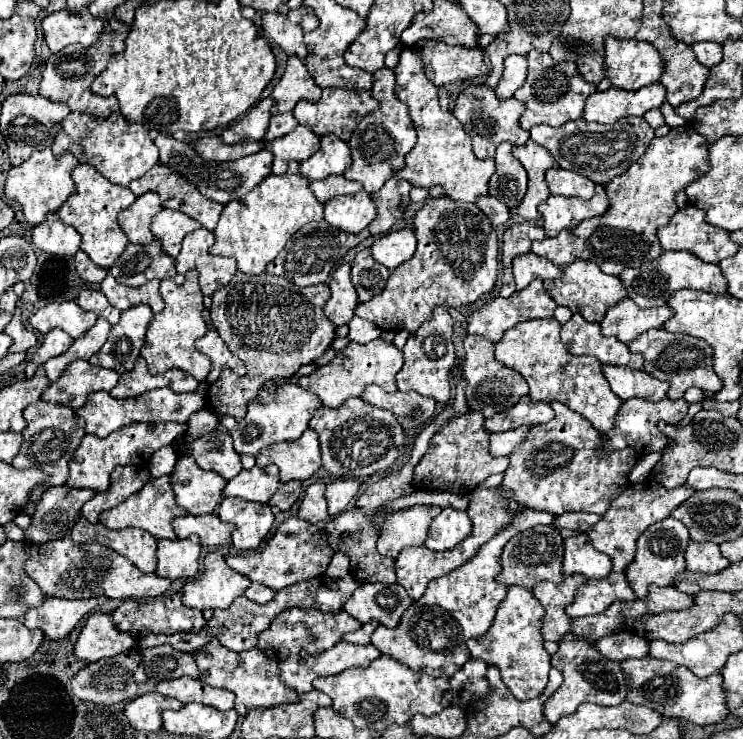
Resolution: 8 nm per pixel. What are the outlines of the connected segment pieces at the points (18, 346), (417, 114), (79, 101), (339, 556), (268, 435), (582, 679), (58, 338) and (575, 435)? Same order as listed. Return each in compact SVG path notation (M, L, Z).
M19 311L13 315L11 323L8 323L5 329L3 329L3 333L7 333L7 335L13 339L13 345L9 347L11 353L13 353L13 351L27 351L29 347L35 347L35 345L39 343L37 335L23 325Z
M403 47L399 55L399 63L393 69L397 81L395 81L395 95L409 107L411 121L417 131L417 143L415 147L405 155L405 167L395 171L395 177L409 181L413 187L425 187L431 189L433 185L441 185L445 195L453 201L467 201L475 203L479 195L487 195L487 183L491 175L495 173L493 159L477 159L471 149L471 139L465 133L463 125L457 121L457 117L449 111L443 111L439 107L437 99L437 87L431 85L431 81L425 75L423 61L419 55Z
M107 19L105 21L105 29L103 29L103 37L91 45L91 47L83 47L83 45L69 45L67 49L53 53L47 59L45 71L43 71L43 79L41 79L41 87L39 87L39 95L51 99L51 101L59 101L59 103L67 103L71 111L81 111L81 113L89 113L93 117L109 117L113 111L117 111L117 101L111 97L99 97L95 95L89 85L91 81L105 71L111 55L121 53L125 49L125 39L127 39L129 29L119 23L117 19Z
M335 553L327 571L325 571L325 577L329 579L343 579L349 575L349 561L347 561L347 555L345 553Z
M265 381L259 395L249 403L247 415L241 421L237 421L235 417L223 415L219 417L219 423L231 433L237 453L257 455L263 447L301 437L301 433L307 429L313 409L317 407L321 407L321 401L315 399L313 393L301 389L299 385L291 385L291 383L277 385L275 381Z
M575 635L563 637L559 641L557 653L551 657L551 665L563 673L561 687L547 699L543 707L543 717L549 723L555 723L561 715L573 713L581 703L589 701L595 705L619 705L625 699L625 677L619 669L619 663L607 661L603 655L599 655L595 649L591 649L589 641L577 639Z
M57 327L51 329L51 331L45 335L41 347L35 351L35 355L31 357L31 361L27 363L25 375L27 375L27 377L33 377L37 367L41 367L45 361L49 361L49 359L53 359L53 357L65 353L65 351L71 347L71 343L73 343L73 339L71 339L63 329L57 329Z
M553 401L551 407L555 411L553 421L531 427L529 435L509 455L509 467L501 489L527 509L539 509L555 515L567 511L603 515L609 503L629 487L627 477L637 463L637 453L633 449L623 449L605 459L597 459L595 449L601 433L595 431L587 419L559 401Z

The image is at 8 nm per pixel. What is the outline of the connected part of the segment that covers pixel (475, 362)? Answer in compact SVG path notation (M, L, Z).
M467 335L463 345L465 345L463 379L467 381L465 397L467 397L469 411L479 411L487 419L487 417L493 417L495 413L503 413L503 411L511 409L521 397L525 397L529 393L527 383L523 381L523 377L517 371L513 371L507 365L495 361L493 341L489 341L485 337L479 337L479 335Z

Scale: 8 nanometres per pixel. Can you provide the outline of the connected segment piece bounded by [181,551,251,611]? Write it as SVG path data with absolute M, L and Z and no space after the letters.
M211 551L203 559L203 575L183 585L183 605L199 611L227 609L247 585L251 585L247 577L231 571L219 551Z

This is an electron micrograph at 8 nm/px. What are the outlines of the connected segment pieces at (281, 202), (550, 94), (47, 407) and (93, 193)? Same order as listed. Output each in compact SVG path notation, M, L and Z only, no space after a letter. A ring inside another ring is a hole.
M295 163L289 165L285 175L265 177L251 193L243 199L229 201L223 207L219 225L215 229L215 243L209 249L213 255L231 255L237 259L237 267L249 275L261 275L271 263L289 237L309 221L323 219L323 205L315 199L309 189L309 179L299 173Z
M531 51L527 55L529 59L529 71L527 71L527 79L525 85L521 89L515 91L515 99L525 103L525 113L521 115L521 127L523 129L531 129L533 125L545 123L551 127L559 127L567 121L575 121L583 117L583 105L585 99L595 93L595 85L587 83L583 79L583 75L577 71L577 65L571 61L561 61L557 63L549 53L535 53Z
M37 401L33 405L29 405L23 411L23 417L27 421L27 427L21 431L23 435L23 445L17 453L17 457L13 459L13 467L15 469L29 469L29 467L37 467L37 469L45 469L47 479L41 481L29 495L29 503L37 503L41 493L53 485L65 485L69 471L67 465L75 453L75 449L81 443L81 437L85 435L85 421L79 419L75 415L73 409L67 409L65 405L51 405L45 401Z
M81 163L73 169L73 181L75 181L75 193L63 203L63 207L59 209L59 217L63 223L67 223L79 231L81 249L89 255L89 259L95 265L109 269L129 243L127 235L117 225L117 213L127 209L137 197L133 195L131 189L119 187L119 185L107 181L99 171L95 171L87 163Z

